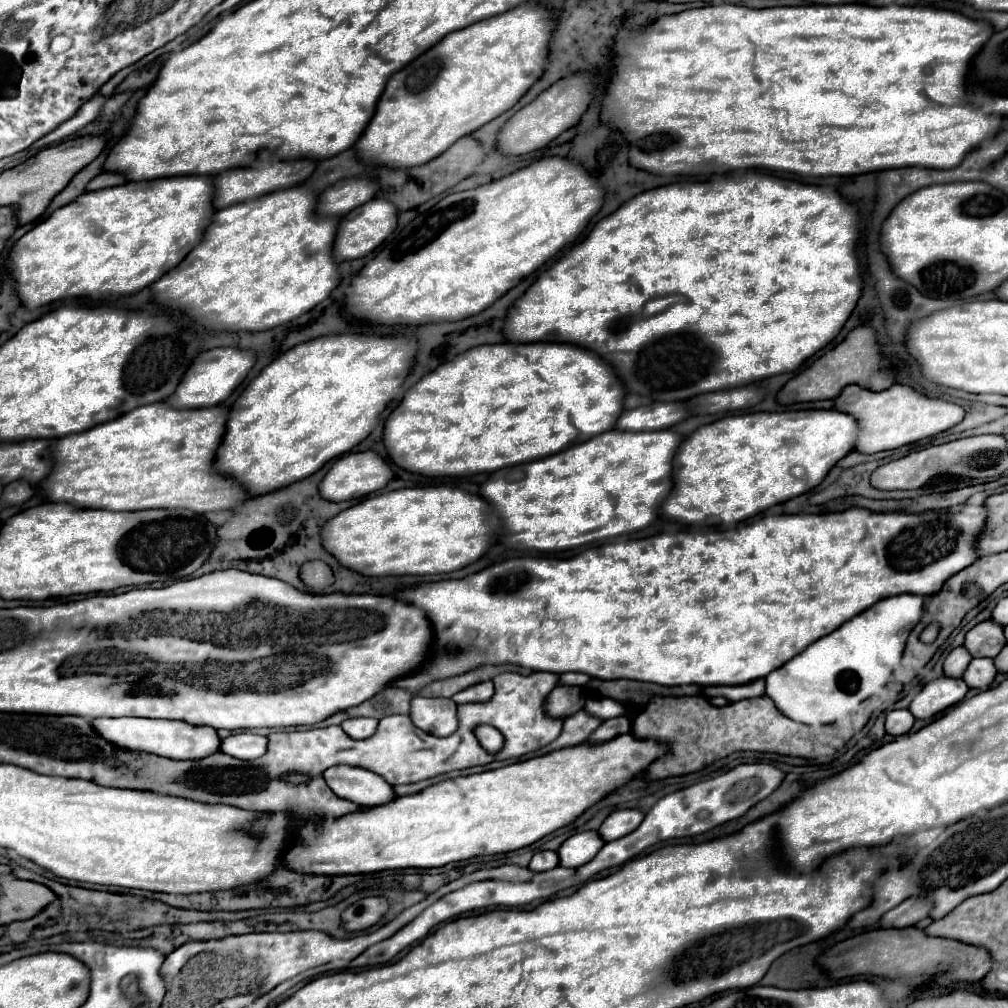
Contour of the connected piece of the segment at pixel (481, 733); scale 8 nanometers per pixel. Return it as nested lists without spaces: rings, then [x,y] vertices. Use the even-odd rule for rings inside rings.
[[[479,725],[475,728],[474,734],[482,747],[489,753],[497,753],[504,744],[504,737],[490,725]]]

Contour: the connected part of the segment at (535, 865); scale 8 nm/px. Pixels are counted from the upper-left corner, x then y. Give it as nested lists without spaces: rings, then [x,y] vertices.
[[[539,851],[533,855],[531,863],[529,863],[529,869],[533,871],[547,871],[547,869],[553,869],[559,865],[559,857],[555,851]]]

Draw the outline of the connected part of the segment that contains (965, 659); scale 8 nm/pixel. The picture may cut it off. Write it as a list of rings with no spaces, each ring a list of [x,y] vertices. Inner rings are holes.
[[[965,647],[953,649],[953,651],[947,655],[945,665],[943,665],[945,675],[949,675],[949,677],[963,677],[963,673],[965,673],[967,665],[971,663],[971,659],[973,659],[973,657],[969,655],[969,651],[967,651]]]

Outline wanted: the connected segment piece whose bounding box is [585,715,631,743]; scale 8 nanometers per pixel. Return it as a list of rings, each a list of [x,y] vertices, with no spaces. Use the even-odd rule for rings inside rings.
[[[623,715],[623,717],[613,717],[613,719],[607,719],[603,721],[591,735],[585,743],[605,743],[605,741],[611,741],[613,737],[617,735],[623,735],[623,733],[629,733],[631,731],[631,721]]]

